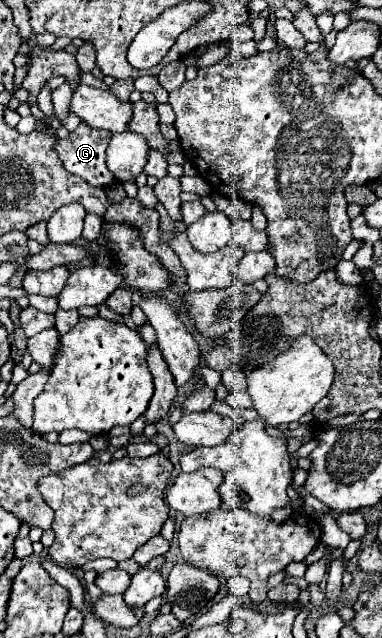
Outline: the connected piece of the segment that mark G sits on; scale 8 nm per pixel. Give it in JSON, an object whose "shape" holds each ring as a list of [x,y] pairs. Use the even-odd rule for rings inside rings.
{"shape":[[[80,124],[74,132],[70,132],[68,140],[58,140],[58,158],[70,174],[80,176],[90,186],[106,188],[114,182],[112,172],[106,168],[106,148],[110,136],[110,132]]]}

